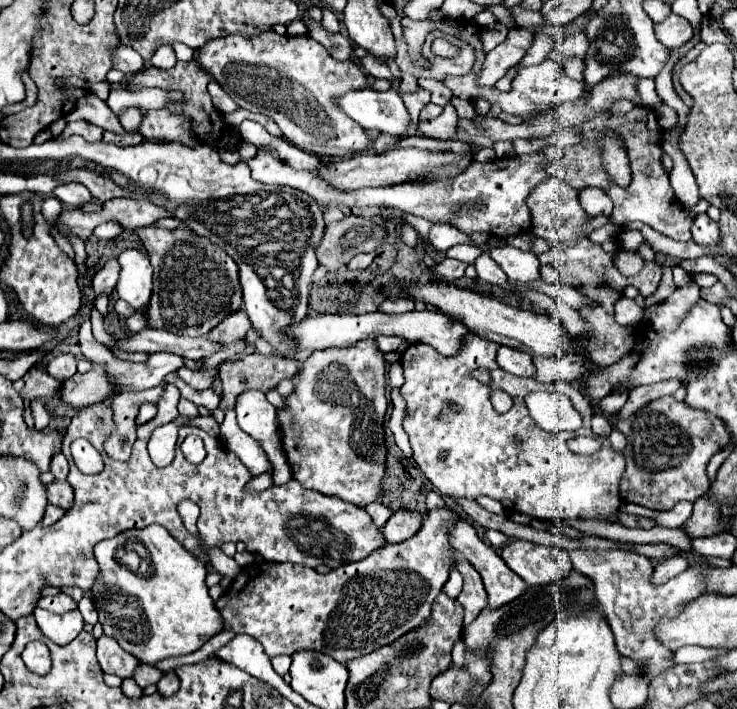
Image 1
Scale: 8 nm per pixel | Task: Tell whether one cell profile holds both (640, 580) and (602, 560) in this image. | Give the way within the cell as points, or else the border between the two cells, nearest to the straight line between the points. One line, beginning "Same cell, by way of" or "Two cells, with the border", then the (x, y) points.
Same cell, by way of (621, 567)

